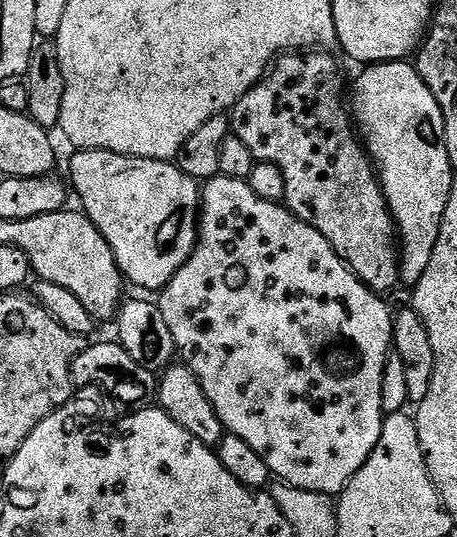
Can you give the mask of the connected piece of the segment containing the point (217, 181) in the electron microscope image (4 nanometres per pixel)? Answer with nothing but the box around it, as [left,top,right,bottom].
[157,176,393,496]

